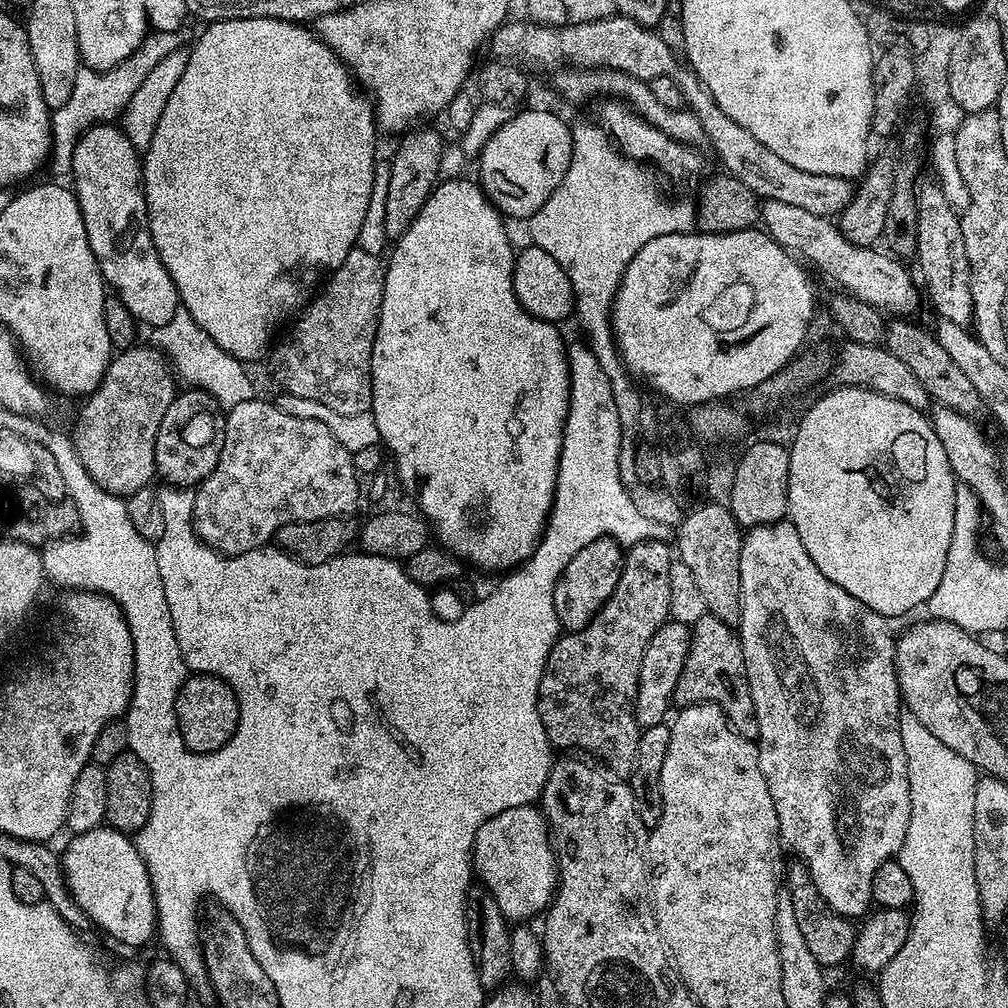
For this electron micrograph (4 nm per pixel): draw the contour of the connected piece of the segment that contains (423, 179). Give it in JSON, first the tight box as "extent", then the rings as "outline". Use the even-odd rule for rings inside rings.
{"extent":[386,127,444,241],"outline":[[[413,127],[399,137],[400,145],[396,148],[396,153],[390,157],[390,182],[386,186],[386,234],[389,241],[399,241],[401,234],[410,230],[414,218],[422,210],[426,198],[430,198],[432,189],[436,187],[441,179],[440,163],[444,160],[444,140],[432,128]]]}

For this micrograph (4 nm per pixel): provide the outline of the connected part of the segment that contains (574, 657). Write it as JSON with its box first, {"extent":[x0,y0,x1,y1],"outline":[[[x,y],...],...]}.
{"extent":[538,540,674,778],"outline":[[[643,540],[640,544],[633,544],[623,553],[622,567],[618,586],[614,586],[614,594],[598,610],[598,614],[582,630],[577,632],[564,632],[556,637],[556,645],[550,650],[548,661],[542,674],[542,682],[538,686],[538,714],[542,718],[542,726],[548,735],[548,741],[551,742],[553,749],[560,748],[581,748],[584,752],[593,752],[596,756],[601,756],[603,767],[607,768],[614,776],[628,778],[632,775],[632,767],[636,761],[636,751],[640,741],[641,727],[636,723],[636,691],[638,690],[638,674],[642,670],[642,654],[646,654],[646,646],[650,638],[661,628],[663,624],[668,623],[670,617],[670,566],[674,562],[674,552],[671,547],[663,540]]]}

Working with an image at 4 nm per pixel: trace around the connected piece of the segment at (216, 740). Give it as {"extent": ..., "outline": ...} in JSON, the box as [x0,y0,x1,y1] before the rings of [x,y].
{"extent":[176,672,240,752],"outline":[[[205,672],[189,675],[176,699],[176,717],[182,742],[191,752],[216,752],[235,734],[240,707],[230,685],[217,676]]]}

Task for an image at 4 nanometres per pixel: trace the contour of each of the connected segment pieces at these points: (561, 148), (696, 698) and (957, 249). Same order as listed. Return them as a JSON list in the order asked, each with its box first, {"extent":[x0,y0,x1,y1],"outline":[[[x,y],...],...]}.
[{"extent":[478,108,572,221],"outline":[[[540,108],[517,111],[480,149],[478,183],[501,214],[523,221],[532,217],[550,194],[554,194],[570,166],[571,157],[572,130],[567,123],[564,125],[562,117]]]},{"extent":[673,615,759,741],"outline":[[[709,615],[698,618],[691,629],[690,650],[678,686],[674,686],[673,705],[681,709],[691,704],[717,704],[742,738],[759,741],[758,714],[754,714],[754,698],[750,698],[739,635],[726,622]]]},{"extent":[915,183,973,328],"outline":[[[921,183],[916,193],[916,205],[918,206],[918,246],[916,247],[915,263],[920,263],[920,276],[926,300],[936,307],[936,316],[946,322],[954,322],[954,326],[968,328],[973,323],[972,295],[970,294],[970,258],[966,258],[966,241],[962,238],[962,226],[960,225],[961,213],[955,212],[946,202],[946,194],[939,183]]]}]

